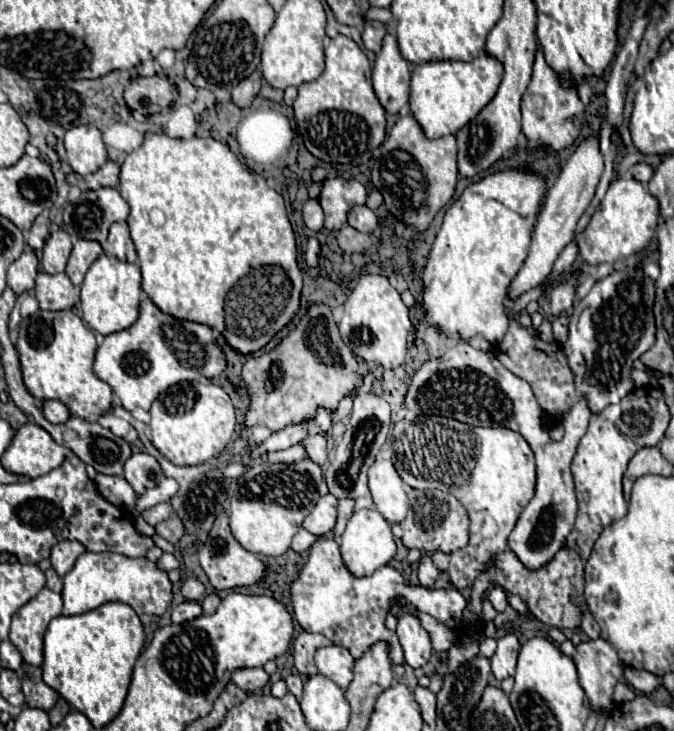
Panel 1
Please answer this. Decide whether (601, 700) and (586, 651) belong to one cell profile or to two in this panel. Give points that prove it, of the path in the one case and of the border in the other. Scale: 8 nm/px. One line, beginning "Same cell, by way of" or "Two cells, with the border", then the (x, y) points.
Same cell, by way of (595, 678)

